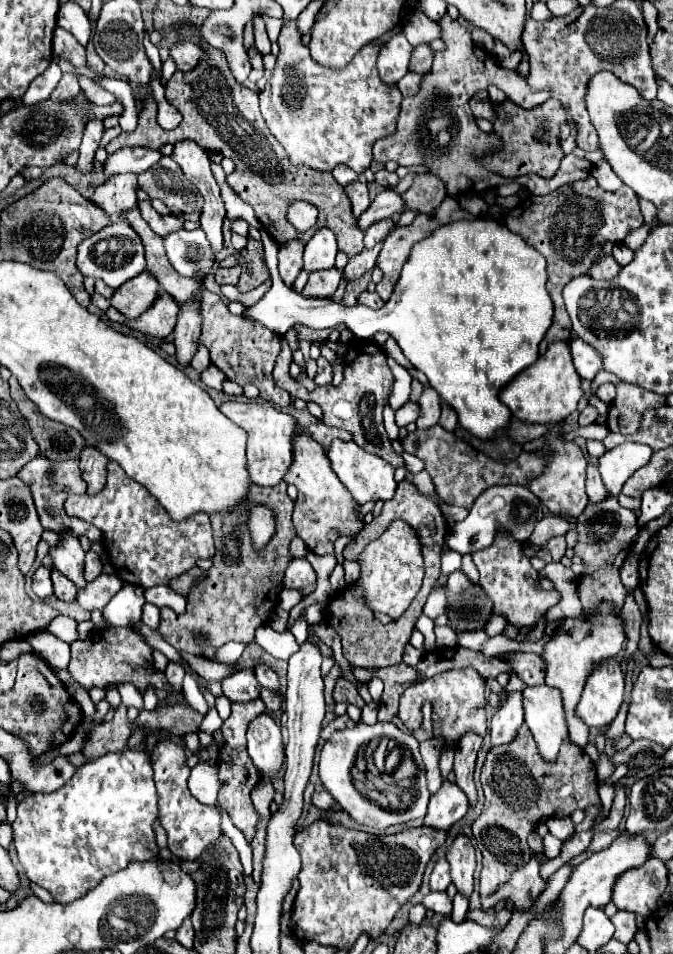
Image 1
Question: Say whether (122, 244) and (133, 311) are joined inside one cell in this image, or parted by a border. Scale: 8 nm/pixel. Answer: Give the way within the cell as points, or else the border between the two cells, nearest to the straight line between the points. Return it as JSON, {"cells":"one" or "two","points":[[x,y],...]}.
{"cells":"two","points":[[114,290],[122,286],[122,284],[125,284],[128,280],[135,278],[136,276],[138,276],[138,274],[141,274],[143,271],[145,271]]}

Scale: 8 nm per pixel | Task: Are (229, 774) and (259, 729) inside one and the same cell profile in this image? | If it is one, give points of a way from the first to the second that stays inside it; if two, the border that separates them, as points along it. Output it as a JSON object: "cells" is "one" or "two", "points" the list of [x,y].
{"cells":"two","points":[[261,779],[258,769],[254,766],[248,754],[246,734],[250,722],[255,720],[256,716],[266,711]]}

